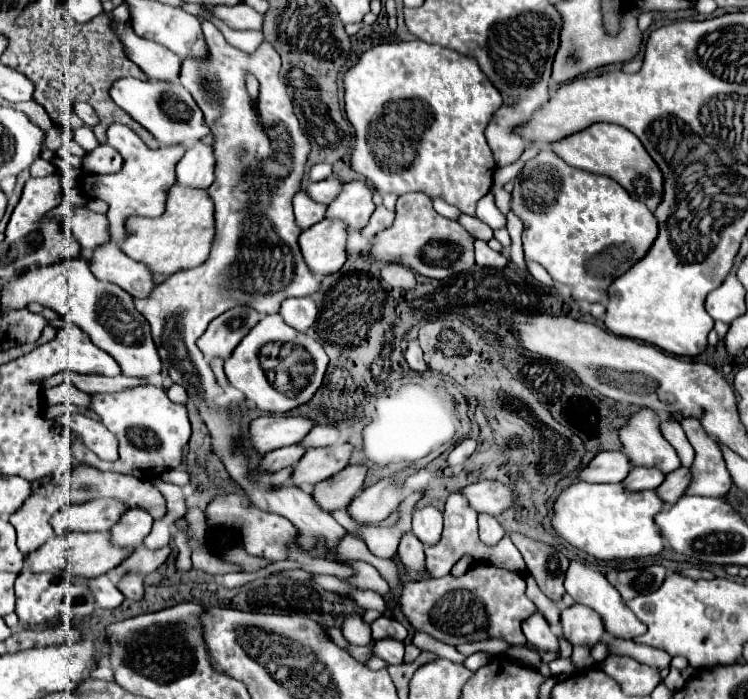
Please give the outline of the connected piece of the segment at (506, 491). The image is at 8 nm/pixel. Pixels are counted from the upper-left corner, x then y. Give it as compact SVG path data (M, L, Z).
M479 481L479 483L467 485L463 491L469 503L473 503L477 513L485 511L495 517L501 515L505 509L509 509L515 497L515 485L501 483L501 481Z

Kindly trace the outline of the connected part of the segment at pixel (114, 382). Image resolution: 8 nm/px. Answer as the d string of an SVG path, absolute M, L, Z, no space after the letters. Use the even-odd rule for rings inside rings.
M55 375L53 379L49 379L49 383L45 383L45 389L55 387L63 381L71 381L77 389L85 391L85 393L115 393L115 391L125 391L131 387L139 387L139 385L147 385L149 379L139 379L139 377L125 377L125 375L117 375L117 377L103 377L103 375Z

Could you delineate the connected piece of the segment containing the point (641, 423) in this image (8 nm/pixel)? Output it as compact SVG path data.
M641 409L621 427L621 443L633 465L657 465L669 473L681 467L681 461L671 443L661 435L659 425L661 419L655 411Z

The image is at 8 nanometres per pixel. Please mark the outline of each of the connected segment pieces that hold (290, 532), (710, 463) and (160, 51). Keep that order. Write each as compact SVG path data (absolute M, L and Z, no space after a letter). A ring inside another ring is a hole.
M223 495L223 497L217 497L213 503L209 503L209 507L205 511L205 517L207 517L207 523L209 523L210 527L238 524L243 545L253 555L265 555L267 559L273 559L273 561L285 561L289 545L295 545L295 547L301 549L299 531L297 531L297 527L291 521L287 521L281 515L257 509L253 503L249 503L249 499L245 495Z
M683 419L681 427L685 429L685 435L695 449L695 461L691 467L693 483L689 485L687 495L725 495L731 487L731 479L725 471L725 461L721 459L717 441L703 431L697 419Z
M123 3L115 11L111 11L113 27L125 45L127 57L137 63L149 79L157 81L177 81L179 71L181 71L181 59L173 55L173 51L161 47L159 43L149 43L147 39L137 37L131 27L127 25L129 21L129 5Z

